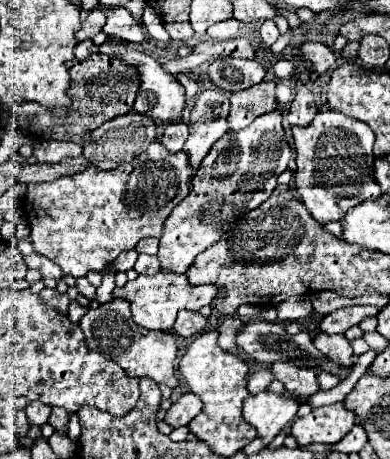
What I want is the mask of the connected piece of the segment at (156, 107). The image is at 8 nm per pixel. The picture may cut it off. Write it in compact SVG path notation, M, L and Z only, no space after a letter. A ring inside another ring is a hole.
M110 40L108 42L112 44L112 48L116 50L116 54L120 56L122 62L126 64L132 64L140 70L140 78L142 78L142 86L140 86L140 92L138 92L138 100L134 102L134 112L138 114L146 114L150 116L152 120L158 120L158 122L166 122L166 124L172 124L172 122L178 122L182 118L182 110L186 106L186 96L184 96L184 86L170 74L166 74L160 66L158 60L154 60L152 56L144 54L144 52L138 52L132 48L132 44L126 44L124 40Z

